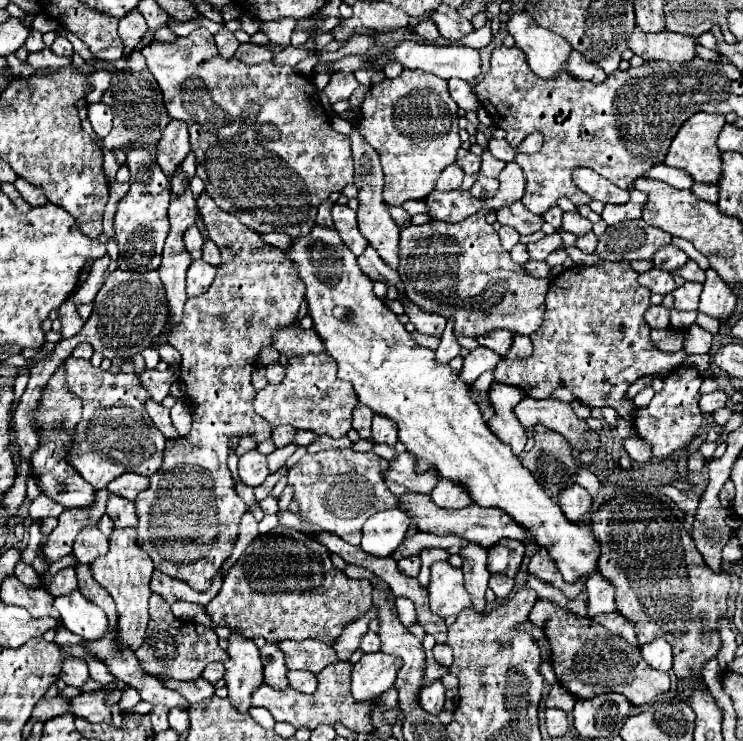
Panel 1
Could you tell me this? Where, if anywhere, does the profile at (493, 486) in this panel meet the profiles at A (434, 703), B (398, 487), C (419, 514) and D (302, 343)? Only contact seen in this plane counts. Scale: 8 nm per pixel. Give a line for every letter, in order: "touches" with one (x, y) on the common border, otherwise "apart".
A: apart
B: touches (425, 470)
C: touches (507, 515)
D: touches (320, 339)

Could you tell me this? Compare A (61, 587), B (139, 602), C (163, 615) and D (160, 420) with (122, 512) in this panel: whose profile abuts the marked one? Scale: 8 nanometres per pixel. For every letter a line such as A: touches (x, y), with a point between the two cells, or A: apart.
A: apart
B: touches (125, 526)
C: apart
D: apart

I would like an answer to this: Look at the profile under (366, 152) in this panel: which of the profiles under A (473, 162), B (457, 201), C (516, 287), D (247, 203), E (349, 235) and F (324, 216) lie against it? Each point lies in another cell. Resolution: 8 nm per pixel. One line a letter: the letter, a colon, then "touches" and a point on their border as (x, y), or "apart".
A: apart
B: apart
C: touches (398, 257)
D: touches (352, 158)
E: touches (359, 229)
F: apart

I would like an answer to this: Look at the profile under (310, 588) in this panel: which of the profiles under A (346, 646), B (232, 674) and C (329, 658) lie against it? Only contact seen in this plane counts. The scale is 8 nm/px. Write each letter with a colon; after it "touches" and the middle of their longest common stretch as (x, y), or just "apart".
A: touches (349, 622)
B: touches (243, 633)
C: touches (306, 639)

